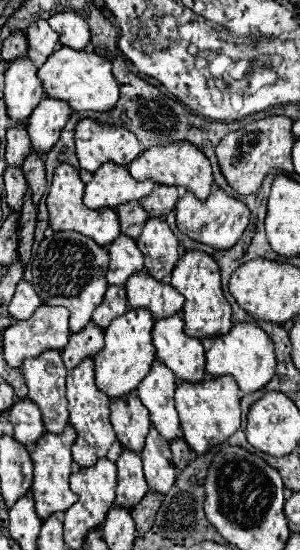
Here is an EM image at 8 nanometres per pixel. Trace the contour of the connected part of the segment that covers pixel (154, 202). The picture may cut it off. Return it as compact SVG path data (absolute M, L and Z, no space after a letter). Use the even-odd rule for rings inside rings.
M154 186L150 198L144 198L140 204L146 210L148 218L166 218L168 212L176 208L176 202L182 198L184 190L178 186Z

